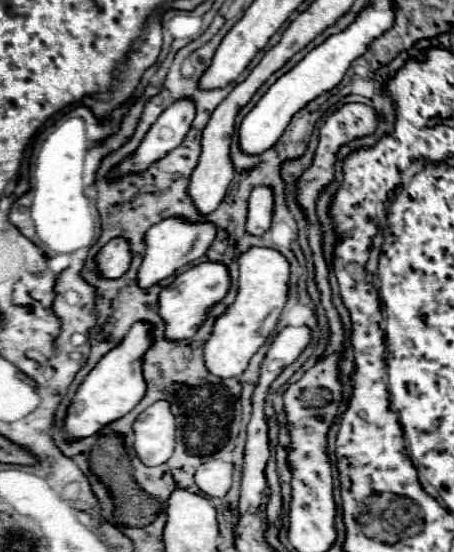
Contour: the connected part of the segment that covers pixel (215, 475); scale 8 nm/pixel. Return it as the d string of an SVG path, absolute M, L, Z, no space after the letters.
M207 461L195 471L197 487L211 497L225 497L231 489L233 463L227 461Z

